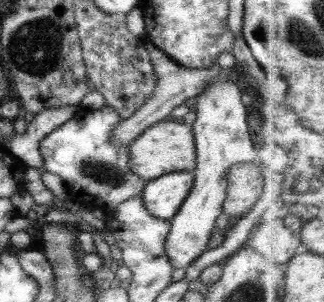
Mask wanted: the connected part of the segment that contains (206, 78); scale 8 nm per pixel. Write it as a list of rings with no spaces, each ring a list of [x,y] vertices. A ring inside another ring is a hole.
[[[145,36],[141,39],[141,44],[147,50],[149,55],[149,61],[153,65],[153,73],[157,82],[156,90],[149,94],[149,98],[137,108],[129,116],[129,118],[123,118],[119,124],[115,124],[115,128],[109,132],[109,139],[113,145],[129,145],[143,130],[149,128],[151,124],[155,124],[157,121],[163,121],[169,119],[170,110],[177,105],[183,105],[183,102],[187,98],[196,97],[204,92],[206,86],[219,78],[221,70],[218,66],[210,68],[185,68],[177,65],[173,62],[163,51],[157,49],[153,43]]]

